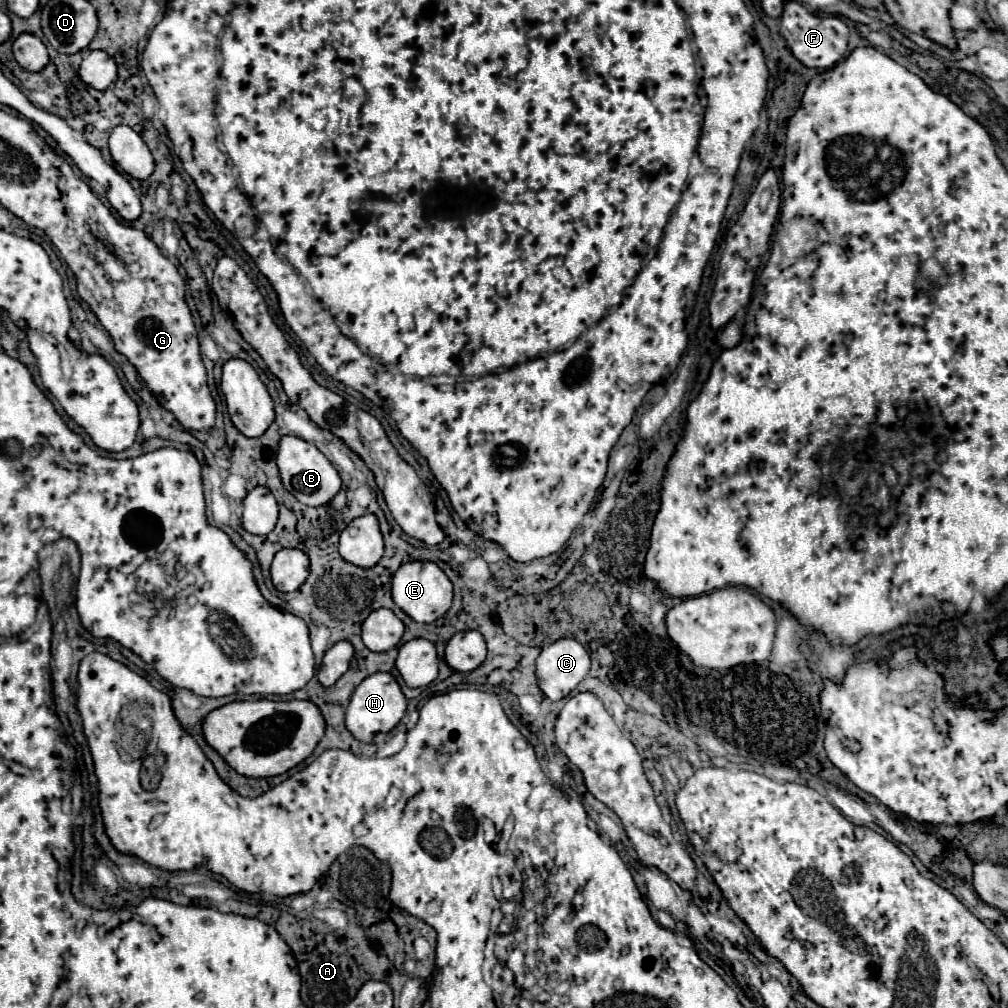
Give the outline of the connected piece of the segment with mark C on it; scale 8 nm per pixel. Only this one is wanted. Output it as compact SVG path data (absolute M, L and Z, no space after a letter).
M558 639L546 645L536 659L538 685L552 701L570 695L588 671L590 655L576 639Z

